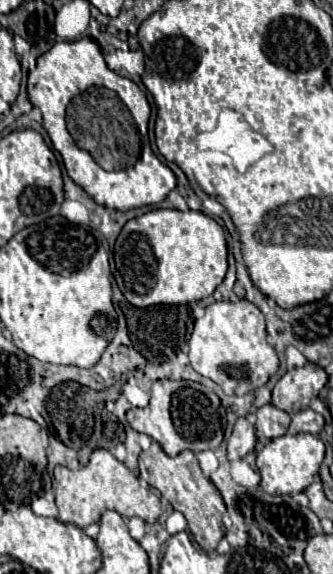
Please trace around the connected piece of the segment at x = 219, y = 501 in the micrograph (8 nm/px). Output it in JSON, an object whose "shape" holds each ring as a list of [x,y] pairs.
{"shape":[[[157,442],[151,444],[149,450],[142,451],[139,456],[140,478],[157,488],[163,498],[167,498],[175,510],[181,510],[195,542],[207,550],[209,554],[215,552],[219,540],[225,536],[223,514],[226,512],[223,499],[209,478],[201,474],[197,456],[191,450],[183,450],[175,458],[167,456]]]}

